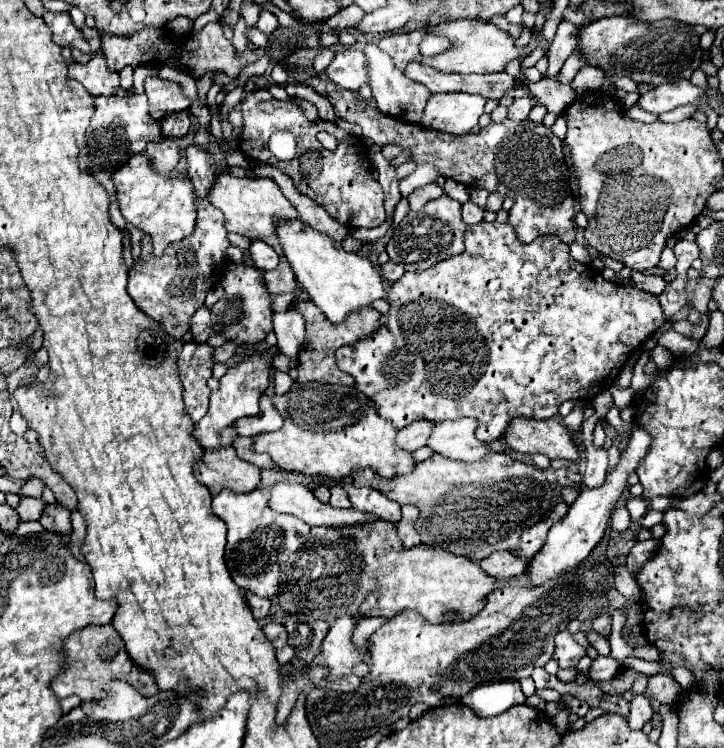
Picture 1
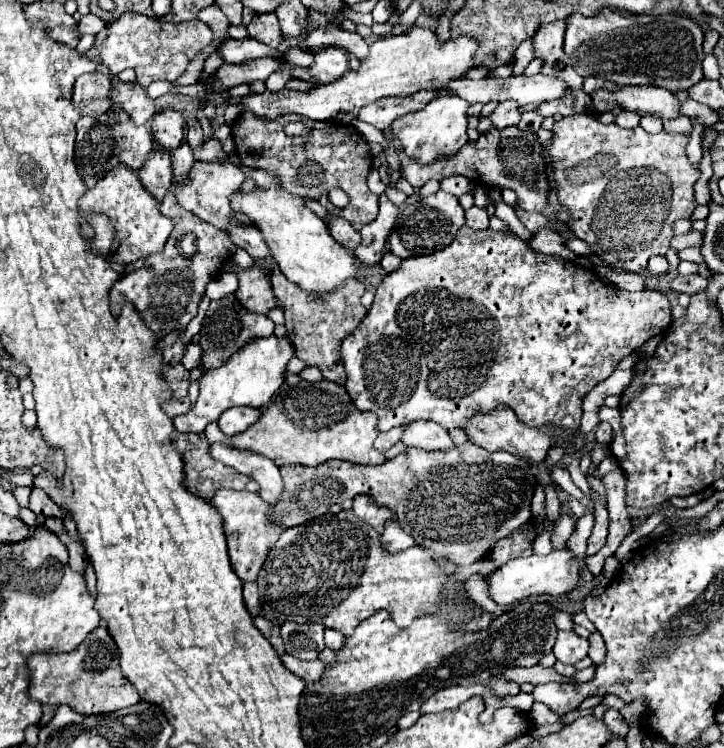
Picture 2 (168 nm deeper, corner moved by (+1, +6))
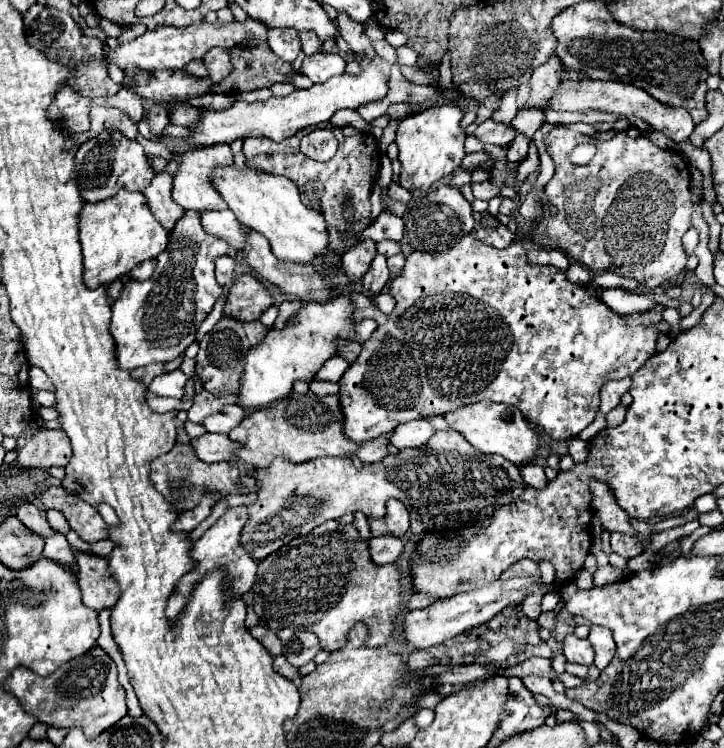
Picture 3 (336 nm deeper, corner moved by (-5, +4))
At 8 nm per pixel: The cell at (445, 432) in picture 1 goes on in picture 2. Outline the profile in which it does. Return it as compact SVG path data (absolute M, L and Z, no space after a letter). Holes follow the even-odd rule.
M418 420L406 426L402 440L408 446L422 448L422 450L450 450L454 448L454 442L446 428L438 426L436 422Z

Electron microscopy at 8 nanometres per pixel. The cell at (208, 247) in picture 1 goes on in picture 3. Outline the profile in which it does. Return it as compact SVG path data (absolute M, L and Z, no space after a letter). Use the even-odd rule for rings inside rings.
M186 212L178 220L176 228L170 232L168 248L156 258L156 272L148 280L130 280L124 284L120 298L112 306L110 334L116 346L118 366L124 370L134 370L152 362L168 362L178 358L196 338L196 330L202 320L212 312L216 300L222 296L224 288L214 278L214 258L228 254L228 244L208 232L204 232L198 212Z

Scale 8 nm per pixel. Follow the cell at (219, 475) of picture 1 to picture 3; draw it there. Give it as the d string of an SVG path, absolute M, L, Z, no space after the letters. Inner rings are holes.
M176 444L168 454L152 460L150 466L150 480L154 484L154 488L178 510L190 510L194 506L200 504L202 496L208 490L220 490L224 496L238 492L238 476L240 470L234 462L218 462L218 464L206 464L202 460L196 458L194 450L190 444Z

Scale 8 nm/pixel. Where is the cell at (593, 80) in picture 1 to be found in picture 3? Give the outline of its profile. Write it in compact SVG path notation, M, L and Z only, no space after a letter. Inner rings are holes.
M552 56L546 64L538 66L530 78L530 98L526 108L532 110L532 106L536 106L538 112L544 112L544 104L548 104L548 96L552 96L552 92L558 86L558 70L562 70L562 64L556 56Z

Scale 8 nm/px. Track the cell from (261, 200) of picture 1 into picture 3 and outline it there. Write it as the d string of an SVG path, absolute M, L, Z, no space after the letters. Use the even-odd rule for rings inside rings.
M218 144L218 146L210 146L210 148L196 148L196 150L186 150L180 154L180 168L174 174L174 184L172 184L172 200L176 200L176 204L180 204L184 210L224 210L228 208L226 202L220 198L220 194L214 190L214 186L208 182L210 172L216 166L230 166L233 153L230 146L226 144Z

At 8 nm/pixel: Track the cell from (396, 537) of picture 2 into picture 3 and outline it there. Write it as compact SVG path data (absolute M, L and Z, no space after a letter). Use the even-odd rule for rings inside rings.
M378 536L368 540L368 550L372 562L384 566L384 564L394 564L400 558L400 554L404 552L404 544L400 538L394 536Z

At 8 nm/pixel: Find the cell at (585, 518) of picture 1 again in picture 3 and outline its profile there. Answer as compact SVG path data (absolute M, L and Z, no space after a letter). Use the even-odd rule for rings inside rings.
M512 578L508 582L502 580L494 580L478 590L472 592L464 592L458 594L450 600L442 600L442 602L434 602L432 606L426 606L422 610L412 610L406 614L402 628L404 628L404 642L410 648L428 648L434 644L442 644L458 634L462 634L468 628L480 626L484 622L488 622L492 616L496 616L498 612L502 612L508 604L520 604L526 596L526 592L534 592L538 590L540 584L532 586L532 578Z

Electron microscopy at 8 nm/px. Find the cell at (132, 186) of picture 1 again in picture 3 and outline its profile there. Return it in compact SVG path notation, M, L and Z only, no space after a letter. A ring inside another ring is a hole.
M118 190L116 196L84 204L80 210L80 244L84 256L84 274L82 280L86 288L108 286L114 280L126 276L134 266L144 260L154 260L164 252L168 244L168 232L154 218L150 208L146 206L146 198L142 192Z

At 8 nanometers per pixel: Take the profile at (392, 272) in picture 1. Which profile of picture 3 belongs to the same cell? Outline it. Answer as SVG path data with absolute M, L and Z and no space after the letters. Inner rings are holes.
M396 254L396 256L390 256L390 258L388 258L388 270L390 270L392 278L402 272L404 262L406 262L406 256L404 256L404 254Z

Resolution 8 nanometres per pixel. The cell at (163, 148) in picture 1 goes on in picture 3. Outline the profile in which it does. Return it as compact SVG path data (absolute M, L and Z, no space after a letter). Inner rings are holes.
M160 172L154 176L150 186L144 190L144 196L148 200L148 208L158 218L158 222L164 226L164 230L172 230L176 222L184 216L184 210L172 200L172 174Z

